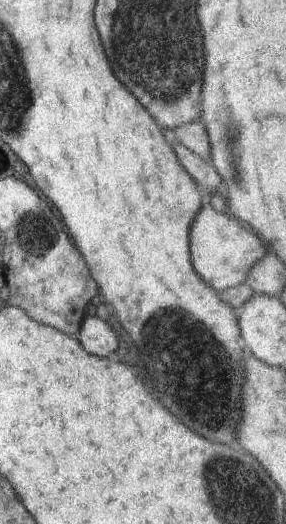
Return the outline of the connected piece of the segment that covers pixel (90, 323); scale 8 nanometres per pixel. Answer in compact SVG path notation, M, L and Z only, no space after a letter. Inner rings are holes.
M97 315L83 318L78 340L82 348L94 356L108 356L118 350L118 338L114 329Z

